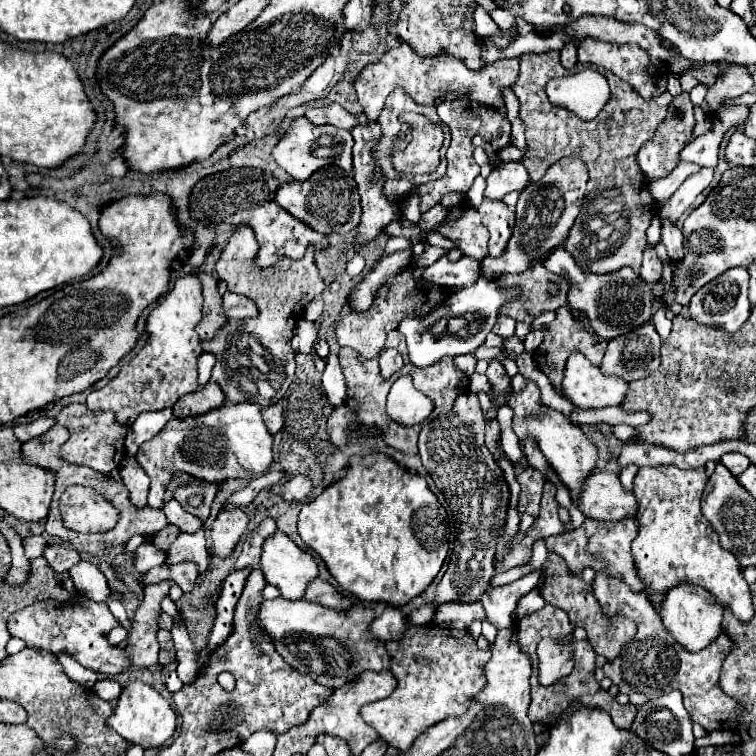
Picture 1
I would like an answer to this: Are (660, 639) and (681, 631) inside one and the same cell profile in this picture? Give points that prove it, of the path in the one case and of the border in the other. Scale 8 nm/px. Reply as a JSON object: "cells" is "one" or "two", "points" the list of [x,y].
{"cells":"two","points":[[656,604],[664,628],[688,652],[694,653],[703,650],[723,631]]}

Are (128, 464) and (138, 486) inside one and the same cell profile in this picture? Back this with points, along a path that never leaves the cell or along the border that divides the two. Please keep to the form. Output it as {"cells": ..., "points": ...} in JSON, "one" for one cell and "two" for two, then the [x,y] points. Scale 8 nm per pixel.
{"cells":"one","points":[[133,475]]}

